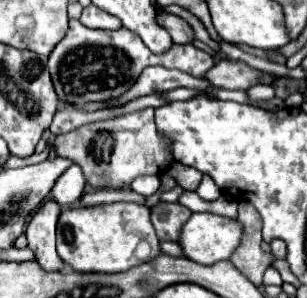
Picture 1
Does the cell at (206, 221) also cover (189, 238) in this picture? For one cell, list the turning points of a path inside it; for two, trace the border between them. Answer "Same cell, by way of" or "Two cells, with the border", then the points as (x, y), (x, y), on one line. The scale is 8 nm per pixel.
Same cell, by way of (201, 232)

